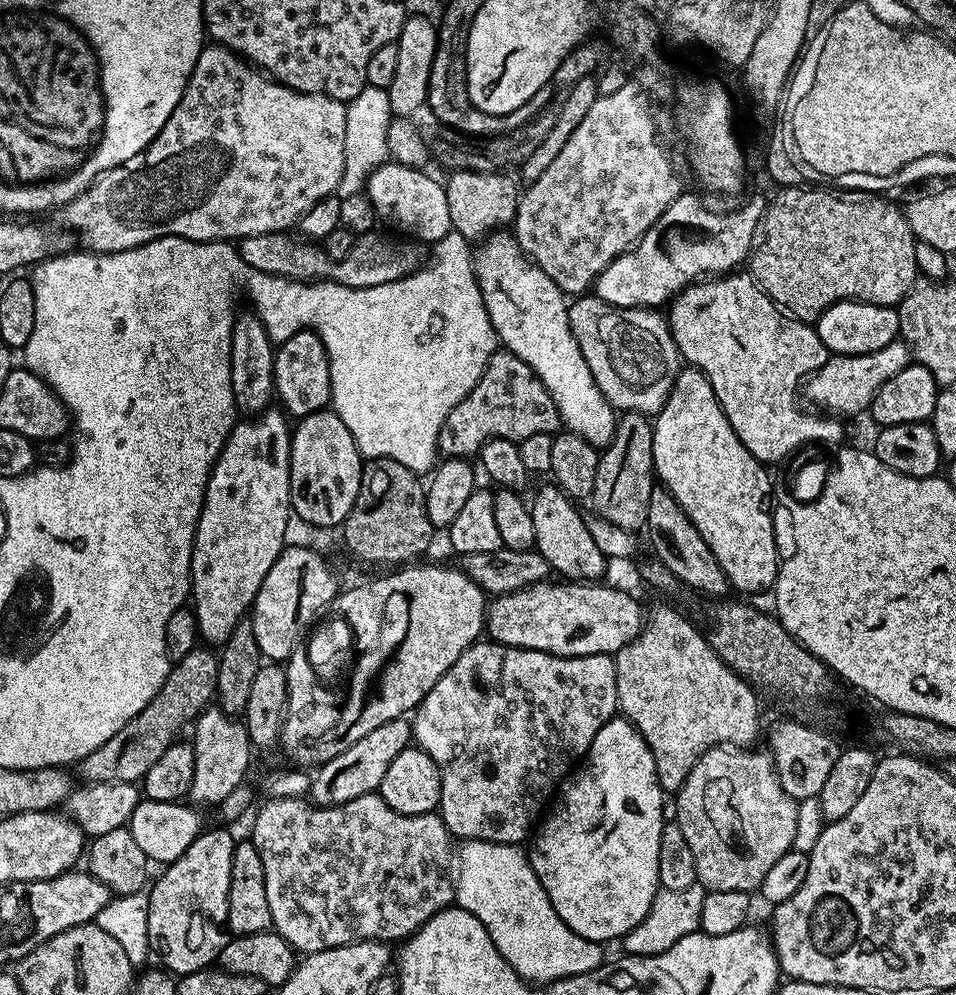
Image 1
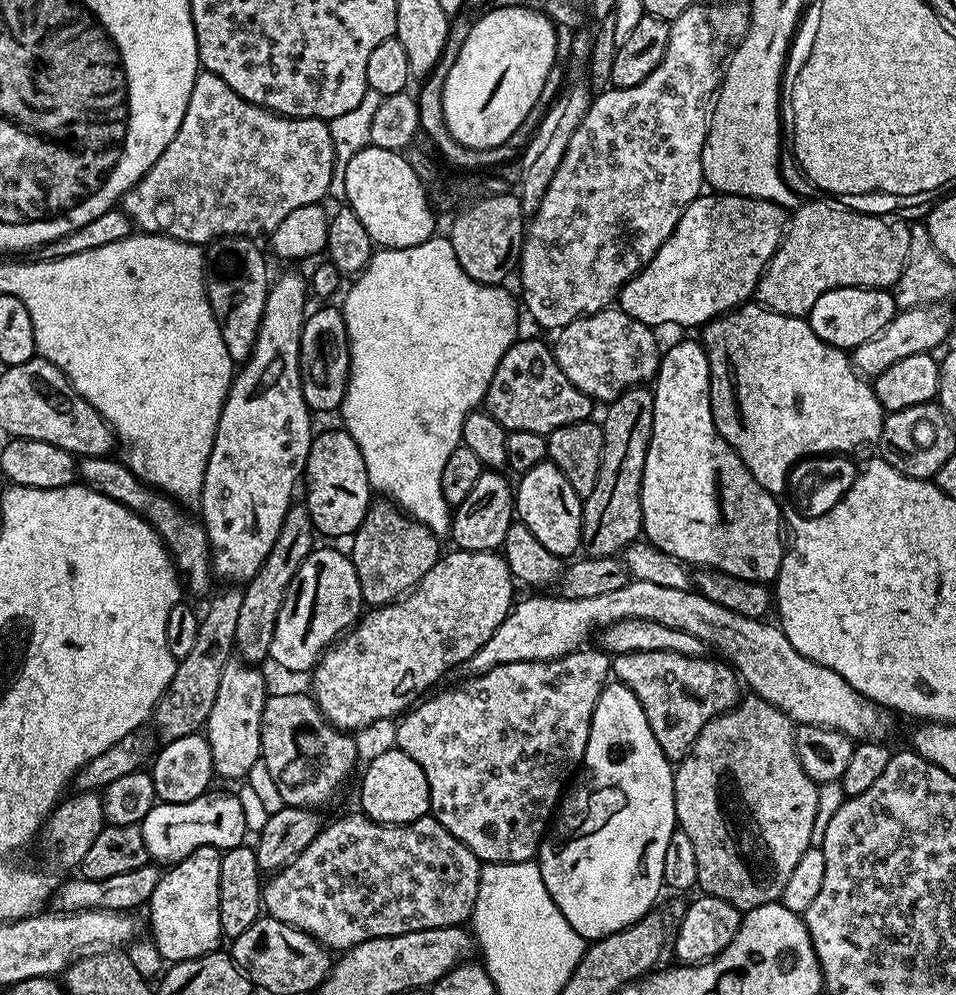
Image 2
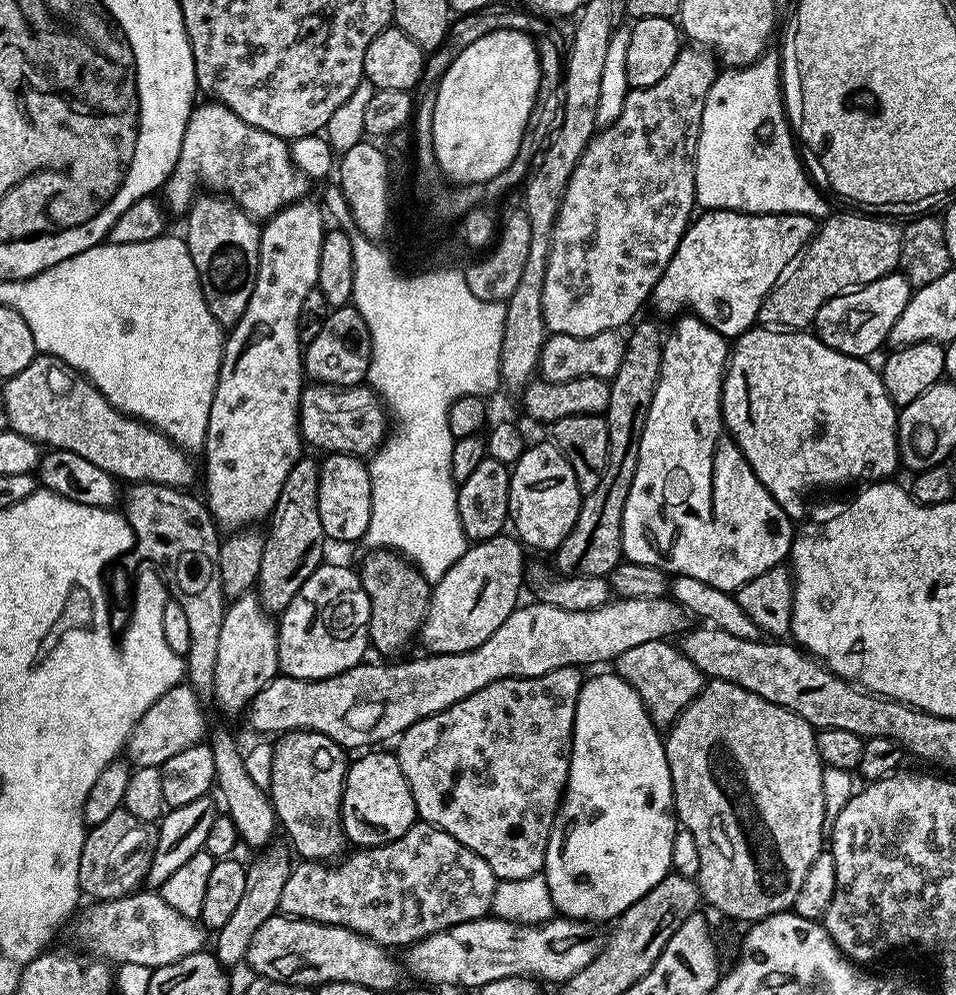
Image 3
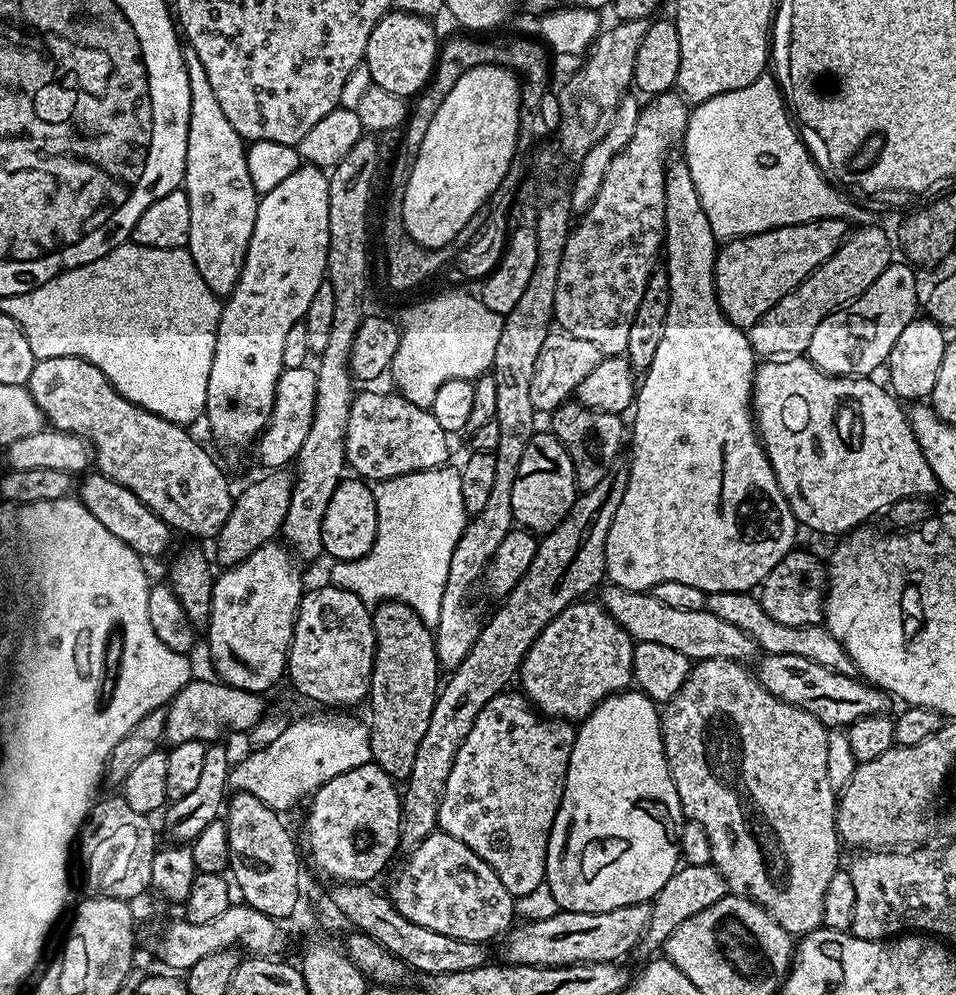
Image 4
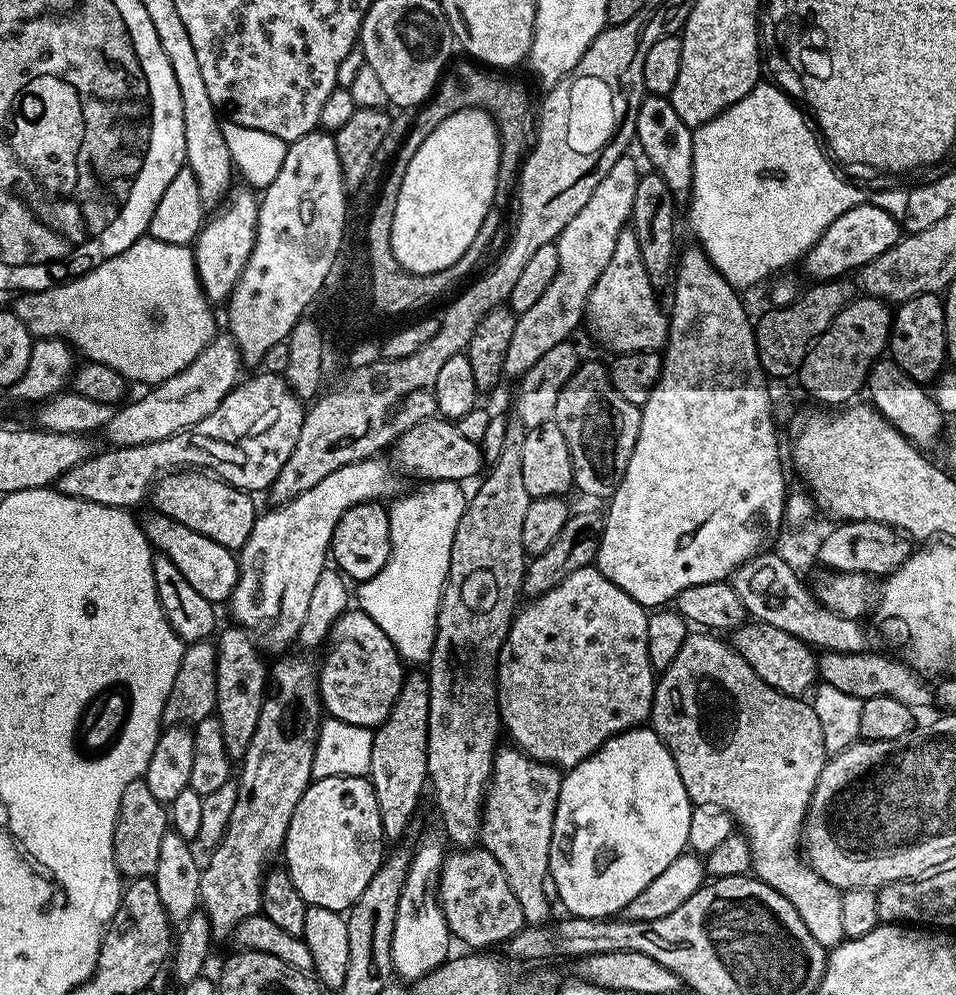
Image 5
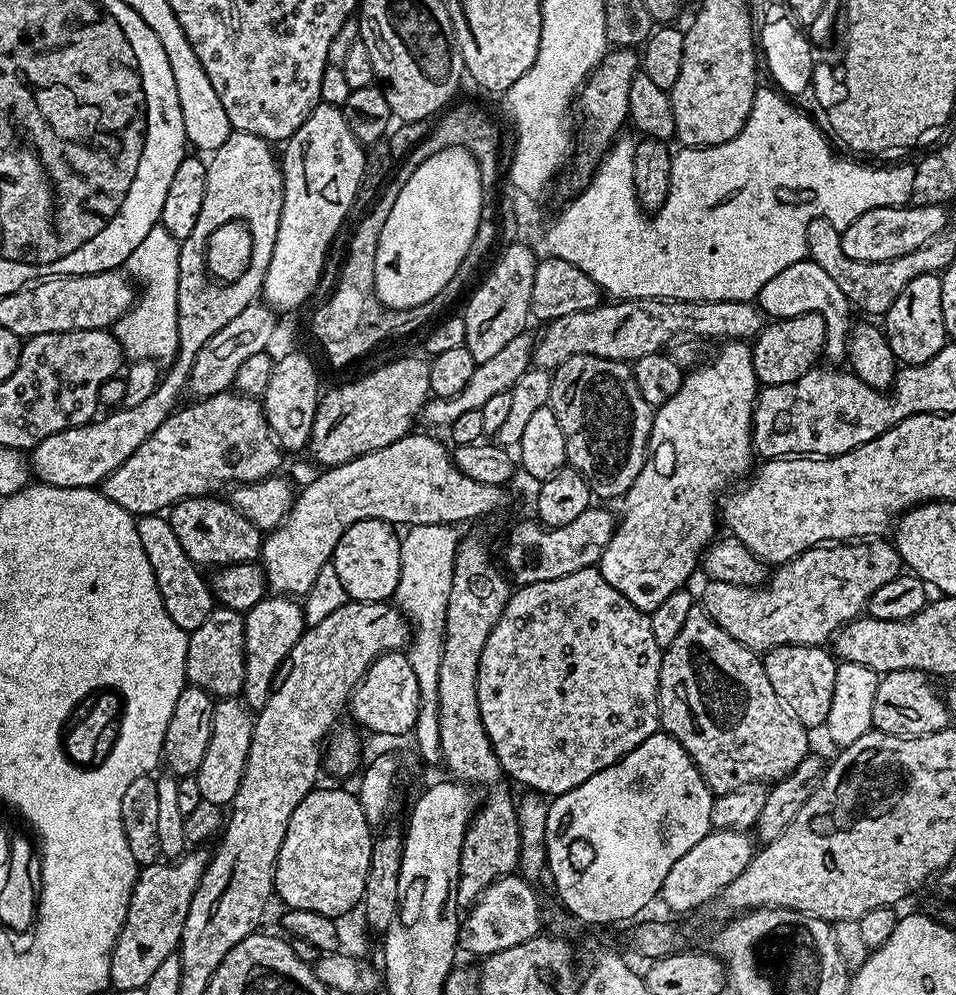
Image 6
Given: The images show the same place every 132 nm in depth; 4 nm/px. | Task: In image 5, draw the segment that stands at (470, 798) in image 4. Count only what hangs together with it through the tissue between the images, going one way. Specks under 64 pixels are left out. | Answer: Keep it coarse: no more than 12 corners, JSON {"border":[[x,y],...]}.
{"border":[[501,747],[479,843],[544,926],[562,772]]}

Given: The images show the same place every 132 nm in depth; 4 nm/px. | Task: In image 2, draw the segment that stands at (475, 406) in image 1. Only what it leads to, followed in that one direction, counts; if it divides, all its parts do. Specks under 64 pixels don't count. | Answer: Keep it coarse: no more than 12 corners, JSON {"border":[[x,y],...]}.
{"border":[[517,338],[484,404],[508,433],[589,419],[553,349]]}

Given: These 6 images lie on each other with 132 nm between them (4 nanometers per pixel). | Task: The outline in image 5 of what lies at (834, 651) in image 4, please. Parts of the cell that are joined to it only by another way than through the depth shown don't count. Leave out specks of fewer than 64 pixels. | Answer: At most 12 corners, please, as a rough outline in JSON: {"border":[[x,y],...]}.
{"border":[[873,650],[819,653],[823,683],[920,710],[935,701],[915,669]]}

